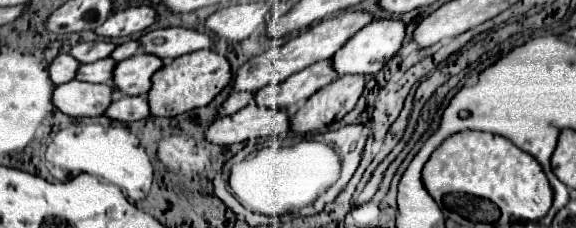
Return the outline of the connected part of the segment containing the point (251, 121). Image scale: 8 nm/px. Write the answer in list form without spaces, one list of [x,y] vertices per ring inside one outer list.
[[[249,104],[231,116],[217,118],[205,130],[205,138],[217,146],[229,146],[251,138],[275,136],[281,132],[289,132],[287,112],[275,112]]]

